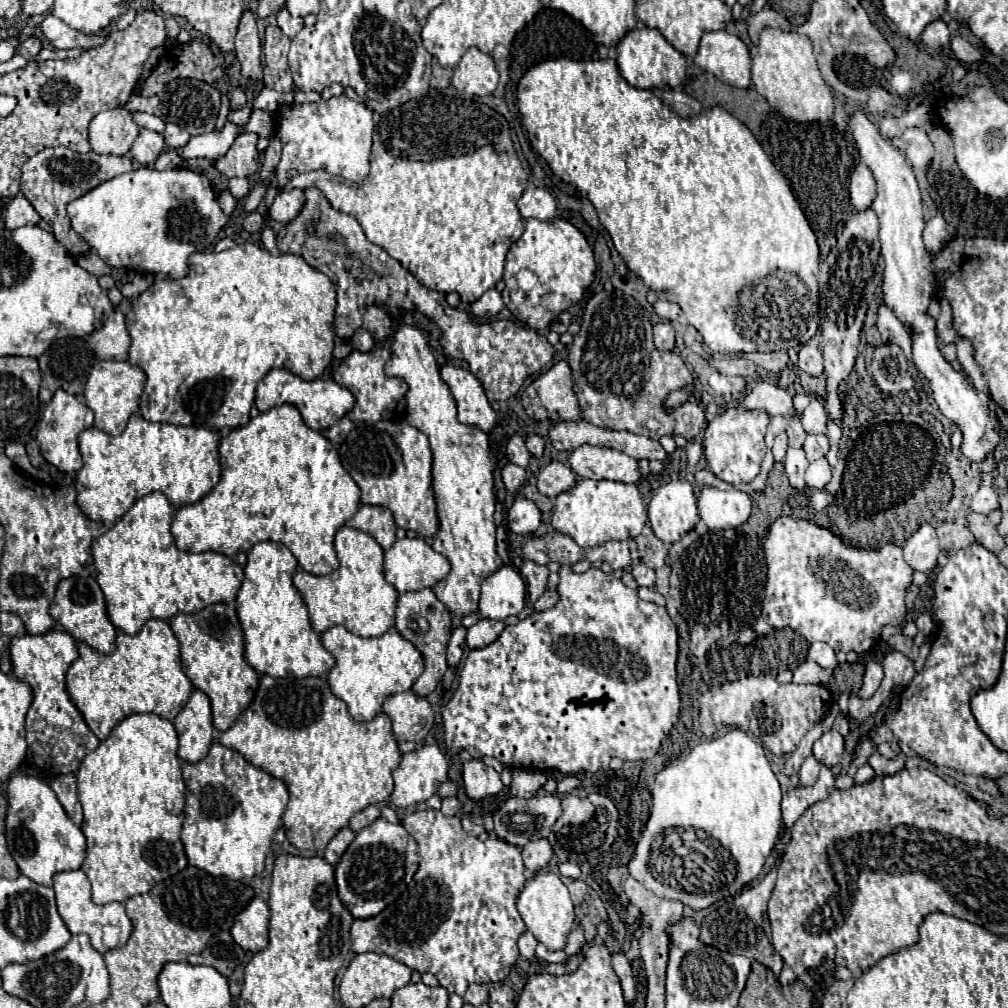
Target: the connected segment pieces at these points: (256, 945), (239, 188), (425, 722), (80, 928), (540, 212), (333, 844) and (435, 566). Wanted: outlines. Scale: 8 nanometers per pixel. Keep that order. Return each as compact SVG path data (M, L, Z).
M255 897L237 915L237 919L231 927L231 935L233 935L235 943L239 943L245 951L257 953L257 951L265 949L269 943L267 929L269 929L269 907L261 897Z
M233 177L229 179L229 193L235 197L235 199L245 199L247 193L249 193L249 185L247 185L247 179L243 177Z
M411 691L405 693L397 693L391 695L385 703L383 703L383 713L389 715L391 723L393 723L393 737L395 741L413 741L413 743L421 743L425 739L425 735L431 731L433 727L433 709L427 703L427 699L423 697L415 697Z
M63 871L53 875L53 889L57 897L57 909L65 923L65 927L71 931L71 935L87 933L91 937L91 945L105 953L115 947L123 947L131 935L131 919L125 913L123 903L107 903L107 905L95 905L91 901L91 883L83 871Z
M527 187L525 193L517 201L517 207L519 207L521 217L525 219L533 217L539 221L547 221L557 215L555 199L551 197L551 193L545 189L537 189L537 187Z
M343 827L331 841L329 841L329 845L325 847L325 851L323 851L323 857L327 859L327 863L331 863L331 865L337 865L337 861L341 859L341 855L343 855L343 851L349 847L349 843L355 839L355 833L349 829L349 827Z
M405 537L397 539L389 551L385 551L385 579L399 591L421 591L425 587L433 587L437 581L441 581L449 573L449 561L431 549L431 545L425 543L421 537Z

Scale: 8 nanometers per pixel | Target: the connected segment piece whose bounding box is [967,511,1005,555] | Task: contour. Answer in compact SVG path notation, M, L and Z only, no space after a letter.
M969 513L967 515L967 527L969 531L975 535L975 541L983 547L987 547L987 551L991 551L993 555L999 555L999 551L1005 547L1003 537L997 533L995 525L987 519L987 515L981 513Z

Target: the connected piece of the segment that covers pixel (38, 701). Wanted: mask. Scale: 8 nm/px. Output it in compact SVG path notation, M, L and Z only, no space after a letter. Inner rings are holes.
M53 629L43 635L23 635L11 641L11 663L17 679L25 681L33 689L33 705L27 713L27 755L41 769L63 775L75 773L81 759L99 745L99 739L89 731L81 713L71 703L65 691L65 673L77 659L75 639L63 631Z

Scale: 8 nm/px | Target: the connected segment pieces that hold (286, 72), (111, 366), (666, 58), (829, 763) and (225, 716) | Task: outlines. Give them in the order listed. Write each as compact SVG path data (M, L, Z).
M267 27L263 41L265 87L275 91L291 91L295 87L291 79L291 69L287 65L287 51L289 51L289 39L279 31L279 27Z
M99 361L93 365L85 383L85 403L95 413L95 427L107 435L121 435L133 413L139 411L145 373L127 361Z
M639 25L631 29L617 45L617 67L623 79L637 87L637 89L665 89L665 87L679 87L687 81L687 67L689 61L685 55L681 55L673 45L665 41L665 37L657 29L649 29L645 25Z
M827 731L813 743L815 759L825 767L837 767L843 755L843 737L837 731Z
M215 603L191 615L179 613L171 617L169 619L171 627L173 621L175 621L175 637L181 649L183 673L189 677L195 689L201 689L209 697L213 711L213 725L217 731L225 731L249 707L259 685L259 673L253 667L249 667L243 659L245 643L235 613L235 605Z

